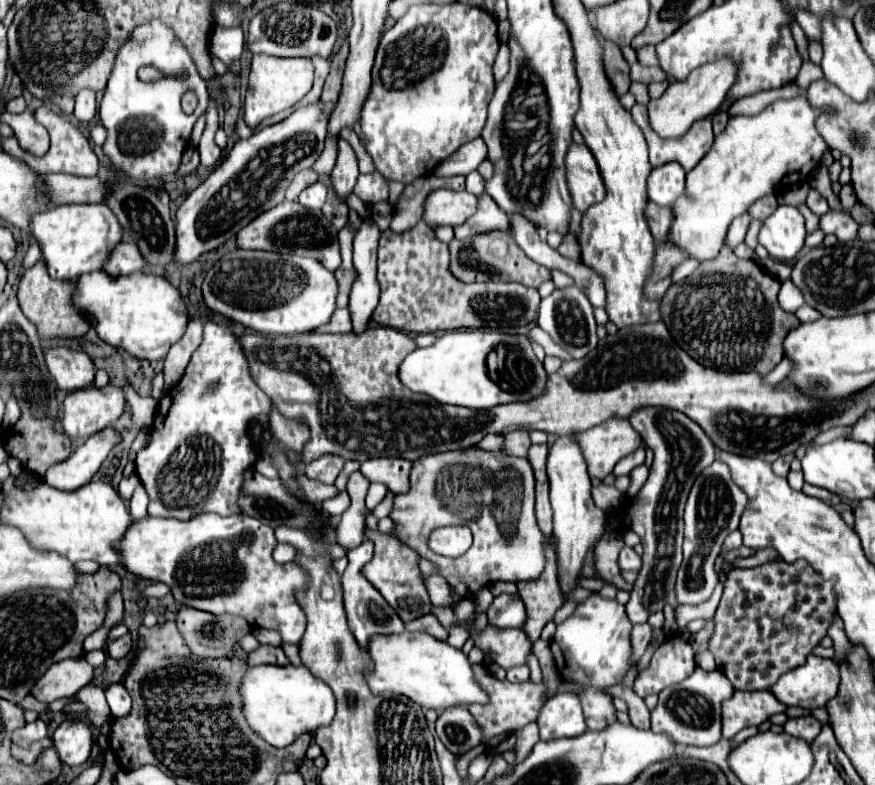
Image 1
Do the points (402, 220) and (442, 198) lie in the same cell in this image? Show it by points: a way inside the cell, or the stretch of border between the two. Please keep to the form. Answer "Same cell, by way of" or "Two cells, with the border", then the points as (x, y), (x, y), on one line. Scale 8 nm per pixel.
Two cells, with the border (422, 220), (423, 205), (427, 195), (430, 195), (437, 189), (464, 191)

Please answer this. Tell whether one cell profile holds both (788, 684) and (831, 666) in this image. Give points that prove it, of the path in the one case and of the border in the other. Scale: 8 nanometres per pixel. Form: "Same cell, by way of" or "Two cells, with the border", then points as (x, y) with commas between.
Same cell, by way of (810, 671)

